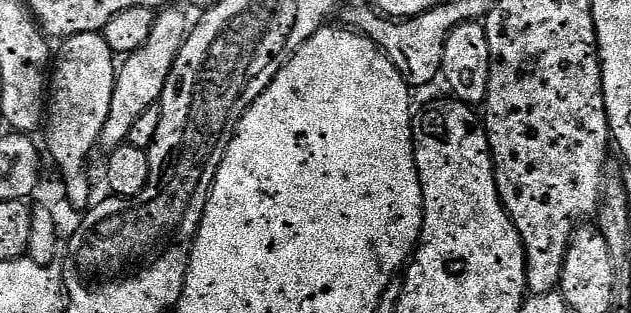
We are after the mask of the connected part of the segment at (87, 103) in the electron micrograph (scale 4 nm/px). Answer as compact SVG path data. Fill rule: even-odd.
M101 32L78 34L77 37L68 38L61 42L61 47L57 57L55 54L54 57L54 68L53 75L50 79L50 94L48 97L48 102L46 105L46 120L44 123L44 134L46 133L46 145L48 147L49 153L52 155L53 161L58 165L61 173L64 175L64 185L66 187L66 192L64 192L64 197L67 201L71 203L78 210L85 210L90 204L90 181L87 177L86 167L88 165L88 155L93 149L97 148L97 145L100 142L100 137L102 129L105 127L106 121L109 119L110 113L110 101L113 100L113 85L116 83L116 61L112 54L112 50L109 45L106 44L104 36Z

